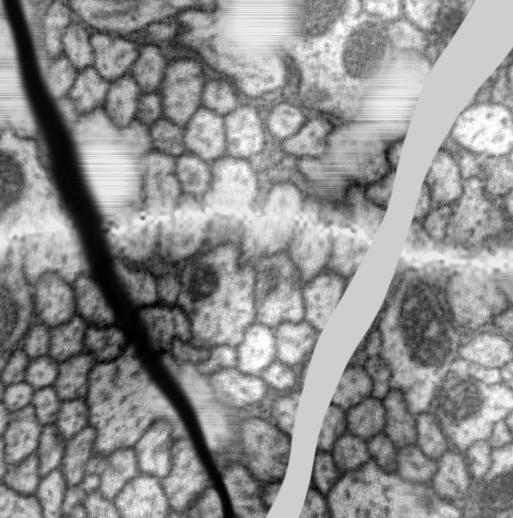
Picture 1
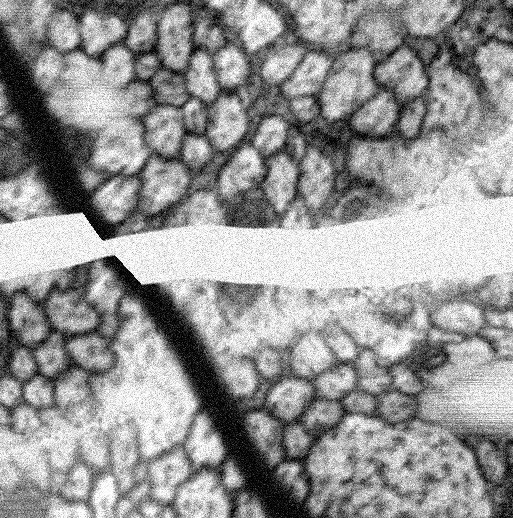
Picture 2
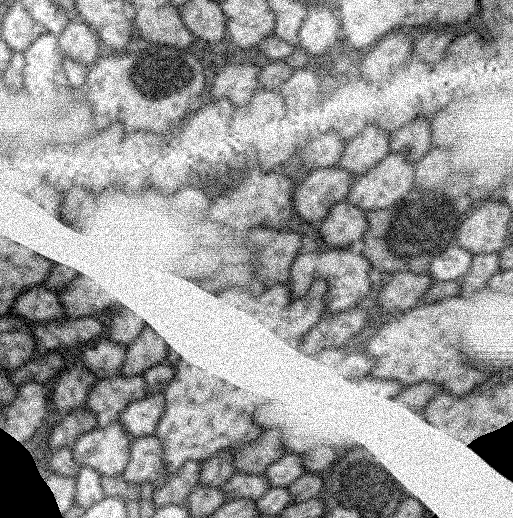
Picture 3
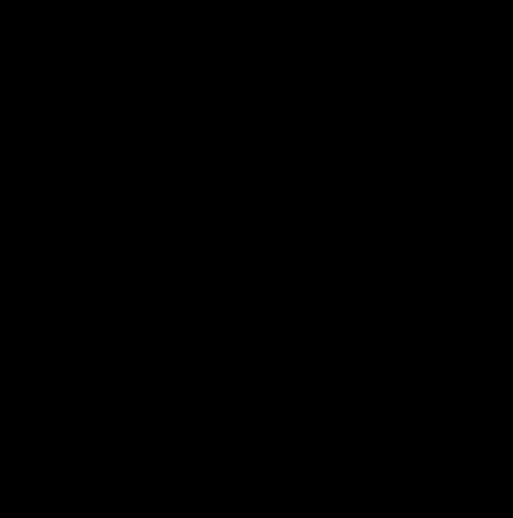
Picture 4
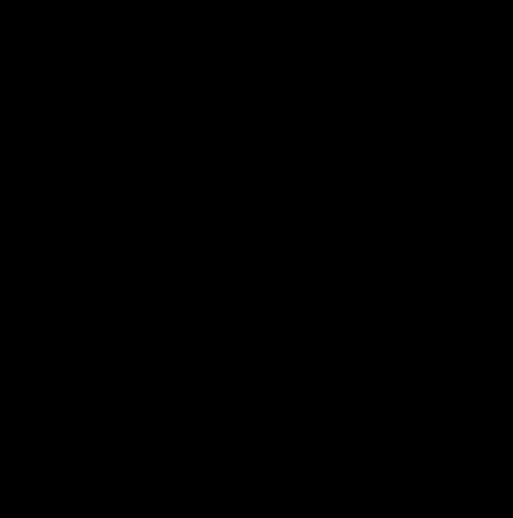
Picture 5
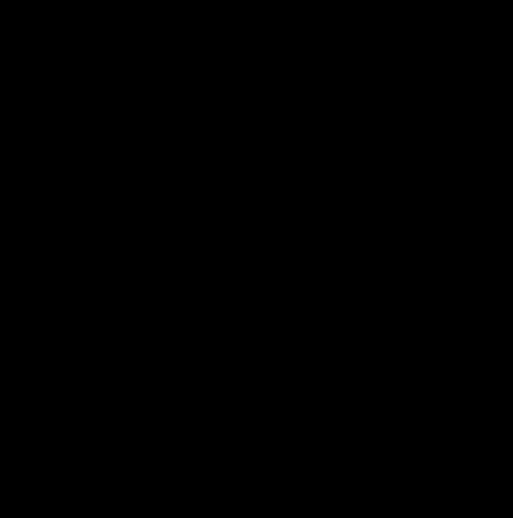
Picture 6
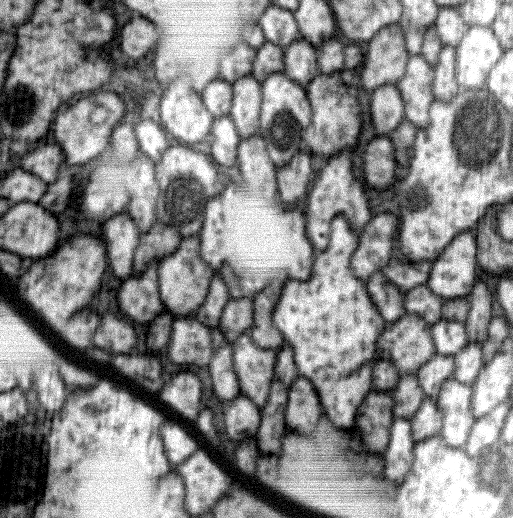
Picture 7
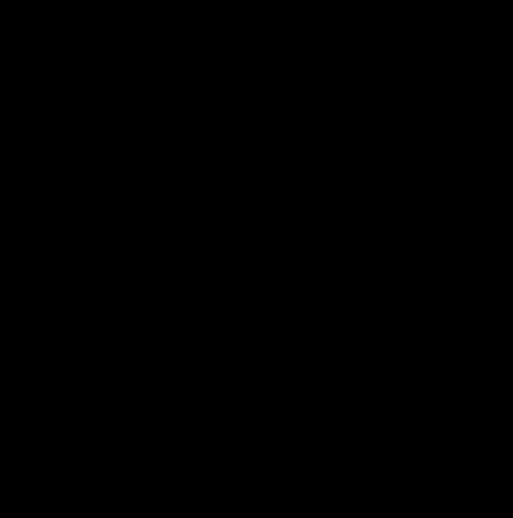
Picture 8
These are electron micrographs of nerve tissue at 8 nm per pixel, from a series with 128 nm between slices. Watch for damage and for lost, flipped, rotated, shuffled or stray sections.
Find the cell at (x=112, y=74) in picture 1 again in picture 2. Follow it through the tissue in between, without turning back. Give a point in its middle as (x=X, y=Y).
(x=102, y=29)

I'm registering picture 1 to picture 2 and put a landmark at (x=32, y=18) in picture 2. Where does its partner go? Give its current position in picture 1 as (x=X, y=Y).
(x=48, y=11)

